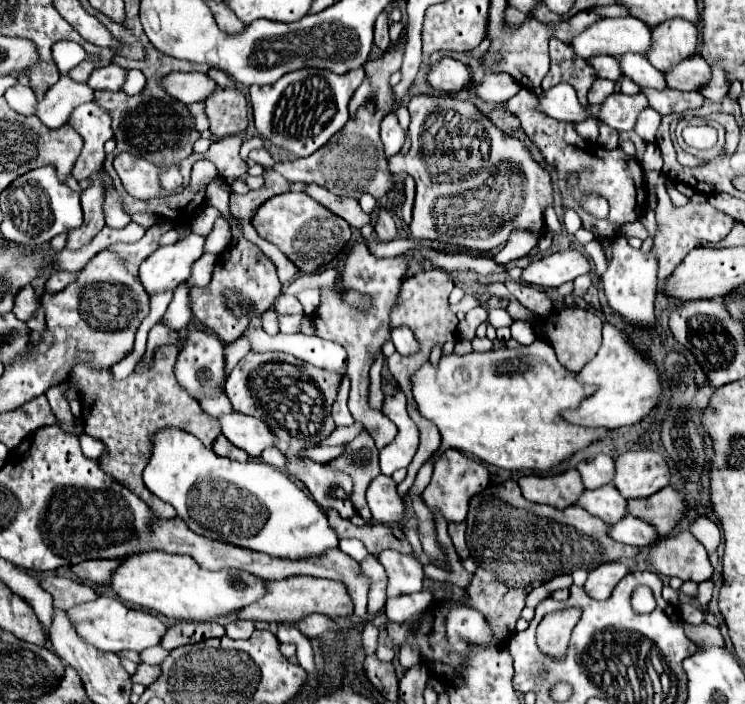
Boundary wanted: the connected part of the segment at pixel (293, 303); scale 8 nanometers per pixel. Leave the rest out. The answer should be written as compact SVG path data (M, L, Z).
M281 293L281 295L277 297L277 301L275 301L275 311L277 311L279 315L297 315L297 313L303 313L303 307L301 307L301 303L297 301L297 297Z

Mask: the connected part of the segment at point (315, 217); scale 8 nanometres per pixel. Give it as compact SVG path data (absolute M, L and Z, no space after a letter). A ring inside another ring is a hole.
M283 193L283 195L275 195L271 199L267 199L255 213L253 217L253 227L257 229L257 233L267 239L269 243L277 245L303 273L315 273L321 265L329 263L351 239L351 227L345 219L333 215L333 211L329 211L327 207L323 207L321 203L317 203L313 197L309 197L307 193Z

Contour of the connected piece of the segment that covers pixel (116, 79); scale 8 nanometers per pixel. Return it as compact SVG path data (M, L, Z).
M107 65L93 69L93 73L87 79L87 85L93 89L109 89L109 91L119 91L125 81L125 69L117 65Z

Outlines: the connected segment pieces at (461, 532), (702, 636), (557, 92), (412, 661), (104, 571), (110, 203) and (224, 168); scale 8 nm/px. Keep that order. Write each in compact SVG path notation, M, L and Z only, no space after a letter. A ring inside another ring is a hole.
M449 523L448 533L451 537L453 545L455 545L455 551L457 551L457 555L459 555L461 559L469 557L469 551L467 551L467 545L465 545L465 523L459 523L459 525L455 525L455 523Z
M683 623L683 629L685 629L685 635L693 641L693 643L713 643L713 645L721 645L723 643L723 637L719 633L717 627L711 627L711 625L689 625L689 623Z
M559 83L559 85L551 87L537 101L539 101L537 111L545 113L553 119L559 119L559 121L577 121L579 123L579 121L585 121L587 117L591 117L579 105L573 87L567 83Z
M401 647L401 649L399 649L399 663L403 665L403 669L409 669L409 667L421 663L421 657L419 657L413 649L409 649L409 647Z
M85 561L85 563L77 563L71 567L71 571L81 579L81 581L89 581L89 583L109 583L111 573L115 571L115 567L119 565L119 561Z
M111 177L105 179L105 187L107 187L105 205L103 205L103 211L105 211L105 223L107 223L107 227L111 227L111 229L123 229L123 227L131 221L131 217L123 211L121 199L119 199L117 191L113 189L113 185L111 185Z
M227 137L213 141L205 153L192 153L186 159L191 163L193 161L196 163L200 159L209 159L225 181L233 181L237 177L247 175L247 163L239 157L239 147L241 147L241 137Z

